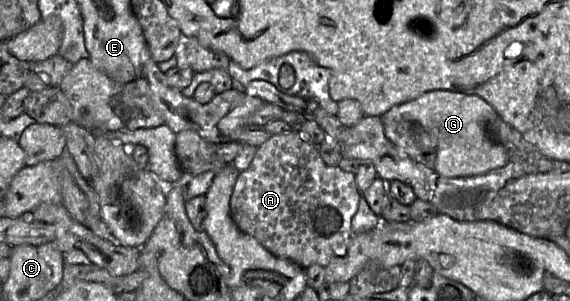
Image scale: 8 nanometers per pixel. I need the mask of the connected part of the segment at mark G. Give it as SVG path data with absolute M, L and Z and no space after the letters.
M437 89L393 106L380 118L382 123L408 120L428 131L438 143L434 171L444 177L456 178L482 175L510 162L506 149L487 132L488 125L497 117L495 109L477 95Z

